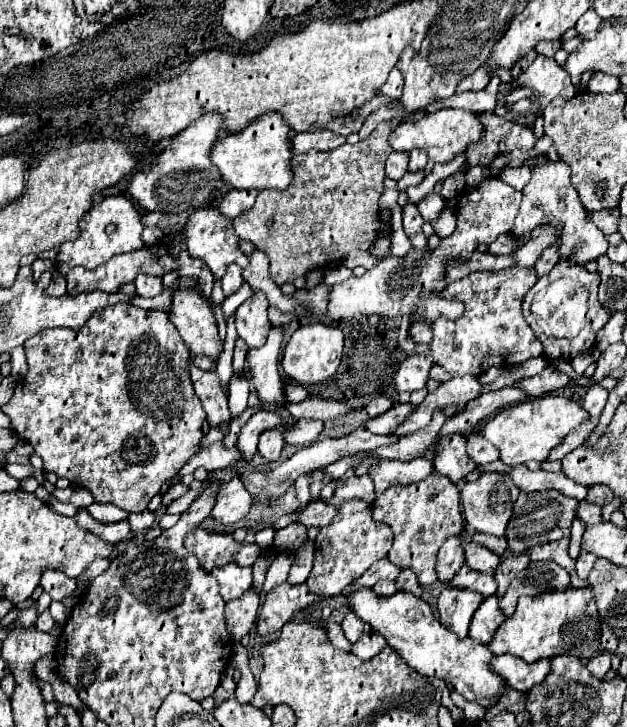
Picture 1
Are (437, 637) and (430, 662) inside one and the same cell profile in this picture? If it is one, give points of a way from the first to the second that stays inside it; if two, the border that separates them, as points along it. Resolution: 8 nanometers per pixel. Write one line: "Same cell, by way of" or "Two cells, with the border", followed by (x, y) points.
Same cell, by way of (439, 649)

